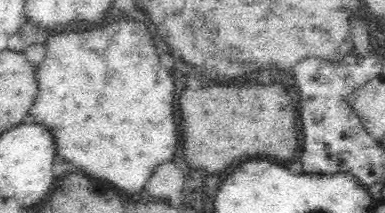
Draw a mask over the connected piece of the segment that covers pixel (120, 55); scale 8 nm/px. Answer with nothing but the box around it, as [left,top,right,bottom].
[30,18,178,195]

